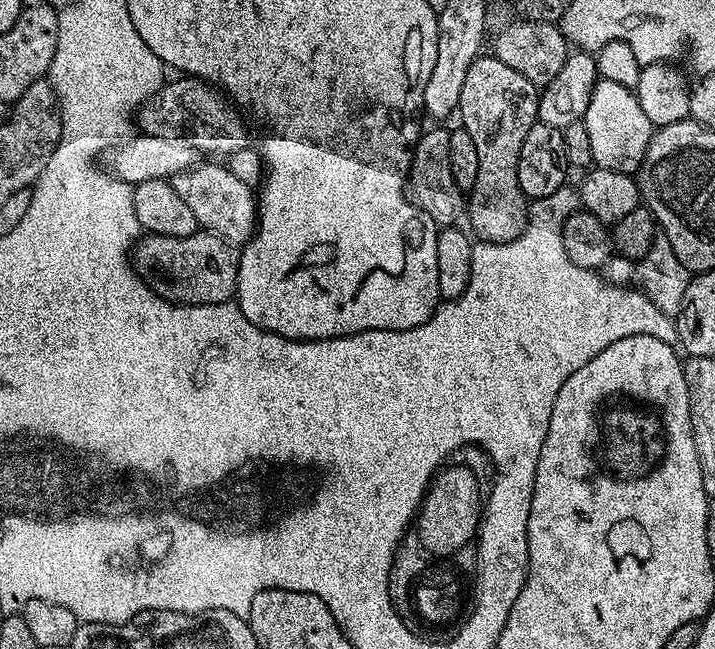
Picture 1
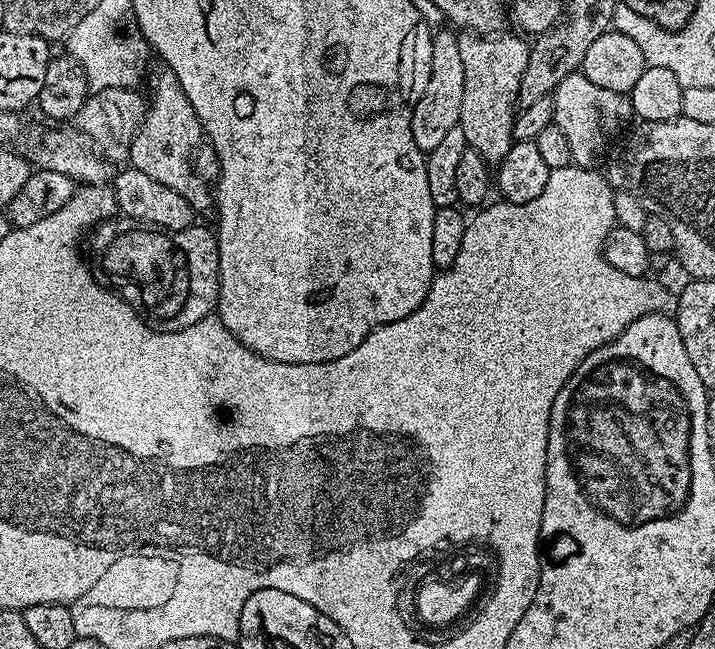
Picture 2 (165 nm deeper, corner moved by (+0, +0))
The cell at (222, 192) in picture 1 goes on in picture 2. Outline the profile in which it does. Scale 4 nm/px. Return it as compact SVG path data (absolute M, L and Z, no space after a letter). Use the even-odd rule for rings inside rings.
M160 66L152 77L149 75L147 104L144 120L140 129L134 134L132 144L128 147L127 159L131 167L142 170L142 174L162 182L162 186L170 186L186 202L190 202L193 213L211 213L214 208L214 192L209 181L198 178L192 169L192 153L205 139L204 128L200 124L198 114L194 114L194 106L190 106L190 98L182 90L174 70Z

